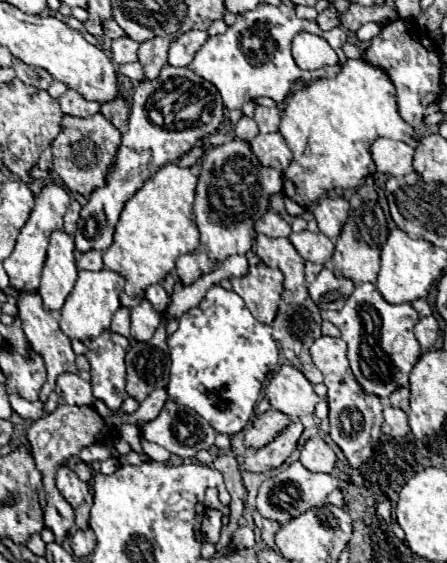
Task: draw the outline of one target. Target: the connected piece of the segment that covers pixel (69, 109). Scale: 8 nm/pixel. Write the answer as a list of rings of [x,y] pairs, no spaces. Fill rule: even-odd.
[[[70,88],[58,98],[58,102],[64,114],[80,116],[80,118],[88,118],[100,110],[98,102],[88,102],[84,96],[80,96],[76,90],[70,90]]]

